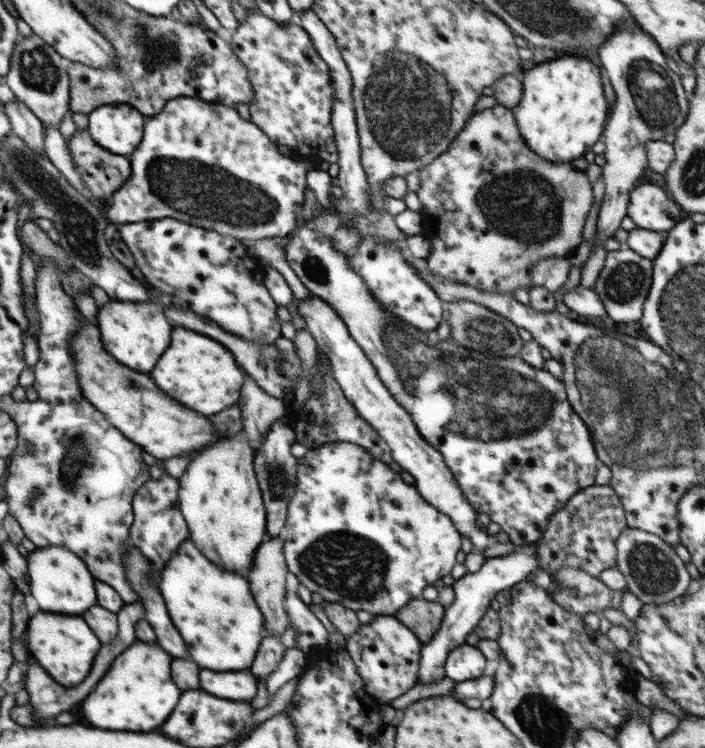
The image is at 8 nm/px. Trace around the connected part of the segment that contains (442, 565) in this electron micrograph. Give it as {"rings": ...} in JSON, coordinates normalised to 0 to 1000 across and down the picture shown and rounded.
{"rings":[[[467,591],[455,598],[437,600],[431,611],[423,614],[421,651],[407,676],[406,698],[396,718],[403,723],[401,739],[410,765],[418,769],[421,778],[431,781],[437,789],[451,791],[462,803],[482,806],[496,816],[519,816],[529,822],[557,822],[579,807],[579,803],[597,799],[599,789],[604,783],[614,783],[618,775],[638,767],[647,754],[647,743],[657,717],[634,687],[610,674],[589,650],[570,640],[569,632],[555,628],[515,596],[498,591]]]}

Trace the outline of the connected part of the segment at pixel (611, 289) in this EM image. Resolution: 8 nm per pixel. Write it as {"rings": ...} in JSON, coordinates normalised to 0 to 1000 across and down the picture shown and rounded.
{"rings":[[[895,333],[861,337],[860,348],[841,389],[857,405],[861,422],[874,430],[905,430],[912,421],[912,406],[923,386],[925,348],[906,342]]]}

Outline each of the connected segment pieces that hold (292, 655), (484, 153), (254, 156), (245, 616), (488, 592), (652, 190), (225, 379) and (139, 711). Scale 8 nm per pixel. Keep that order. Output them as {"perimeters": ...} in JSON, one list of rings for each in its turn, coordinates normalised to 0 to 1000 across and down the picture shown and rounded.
{"perimeters":[[[[416,865],[406,868],[400,885],[394,888],[393,896],[383,901],[380,912],[377,912],[377,920],[380,921],[380,936],[384,937],[397,922],[399,917],[403,917],[409,910],[423,905],[431,898],[435,888],[435,877],[426,868]]],[[[706,139],[694,146],[675,150],[652,175],[652,179],[641,189],[637,199],[620,209],[609,221],[600,222],[594,229],[596,255],[591,261],[599,273],[599,281],[596,282],[599,311],[613,326],[613,337],[606,345],[607,361],[613,366],[620,366],[633,374],[665,380],[678,388],[728,394],[729,388],[733,385],[752,386],[757,382],[750,368],[755,352],[779,344],[803,344],[811,333],[817,334],[827,324],[826,309],[841,274],[841,249],[835,243],[833,233],[828,227],[816,226],[810,218],[784,218],[756,205],[736,178],[728,146]]],[[[272,130],[240,132],[224,152],[214,156],[209,155],[203,171],[201,190],[184,207],[184,213],[184,238],[173,250],[167,251],[167,255],[162,257],[162,261],[155,267],[156,278],[152,278],[150,291],[156,298],[173,301],[200,295],[221,295],[230,291],[247,291],[271,302],[306,307],[309,313],[335,317],[343,322],[409,316],[411,309],[420,303],[420,295],[426,294],[428,286],[437,229],[450,225],[450,221],[440,214],[426,213],[418,207],[407,210],[399,206],[390,189],[384,189],[365,166],[340,156],[335,144]]],[[[267,719],[241,745],[227,771],[241,826],[267,861],[272,882],[309,898],[355,894],[373,854],[376,829],[348,769],[304,757]]],[[[760,727],[732,730],[719,743],[705,743],[688,747],[688,753],[671,766],[661,766],[645,775],[640,783],[645,791],[645,801],[640,809],[631,811],[631,822],[626,838],[611,856],[597,865],[596,886],[593,888],[593,908],[590,914],[606,916],[626,910],[630,902],[630,888],[634,874],[661,858],[661,852],[672,840],[687,820],[696,813],[696,805],[704,794],[712,789],[722,789],[730,781],[756,774],[765,759],[765,746],[760,741]]],[[[908,246],[894,257],[889,289],[905,305],[946,313],[965,291],[962,274],[939,250]]],[[[252,437],[244,440],[244,457],[221,484],[213,503],[230,524],[241,527],[255,540],[298,557],[338,537],[348,499],[313,457],[281,443]]],[[[190,858],[159,885],[136,922],[116,939],[119,960],[130,971],[150,976],[213,979],[227,973],[255,936],[255,920],[241,904],[241,885],[244,877],[224,866],[224,861]]]]}

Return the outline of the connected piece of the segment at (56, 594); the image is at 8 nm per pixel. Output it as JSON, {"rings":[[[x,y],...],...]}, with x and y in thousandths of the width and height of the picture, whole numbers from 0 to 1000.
{"rings":[[[72,730],[45,737],[37,746],[43,773],[41,785],[48,802],[62,818],[88,818],[88,821],[116,821],[136,807],[133,773],[125,765],[122,754],[98,733]]]}

